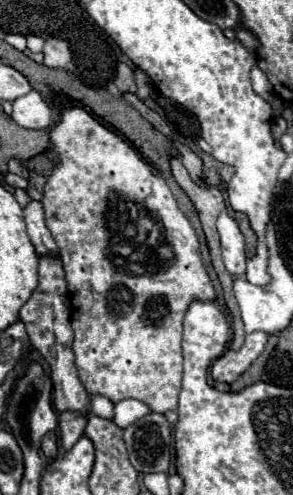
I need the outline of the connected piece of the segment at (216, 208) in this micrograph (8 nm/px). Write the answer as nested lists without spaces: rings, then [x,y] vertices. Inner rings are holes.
[[[173,157],[173,159],[171,159],[171,169],[173,169],[173,175],[175,175],[177,183],[181,185],[181,189],[183,189],[183,191],[189,195],[189,199],[193,201],[193,205],[195,205],[195,209],[197,209],[197,215],[199,215],[199,219],[201,219],[201,225],[203,225],[203,231],[205,231],[205,237],[207,237],[207,245],[209,245],[209,251],[211,251],[211,261],[213,261],[213,267],[215,267],[215,271],[217,271],[217,275],[219,275],[219,281],[221,281],[221,287],[223,287],[223,297],[225,297],[225,301],[227,301],[227,307],[229,307],[229,311],[231,311],[231,315],[233,315],[233,339],[231,339],[231,345],[229,345],[229,347],[237,351],[237,349],[241,349],[241,345],[243,345],[245,329],[243,329],[241,313],[239,313],[239,309],[237,309],[237,301],[235,301],[235,297],[233,297],[233,277],[229,275],[229,271],[227,271],[225,265],[223,265],[219,233],[217,233],[217,229],[215,229],[217,215],[219,215],[219,213],[223,211],[223,207],[225,207],[225,197],[223,197],[223,193],[221,193],[219,187],[211,187],[211,189],[199,187],[199,185],[189,177],[189,173],[187,173],[187,169],[183,167],[183,163],[181,163],[179,157]]]

